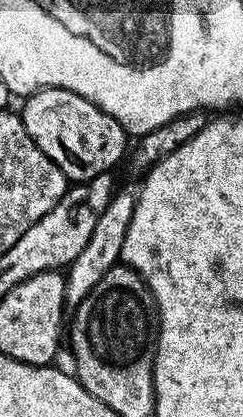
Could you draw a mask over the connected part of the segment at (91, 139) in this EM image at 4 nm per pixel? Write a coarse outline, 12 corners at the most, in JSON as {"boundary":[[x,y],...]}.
{"boundary":[[40,87],[20,116],[71,182],[110,173],[126,129],[67,89]]}

